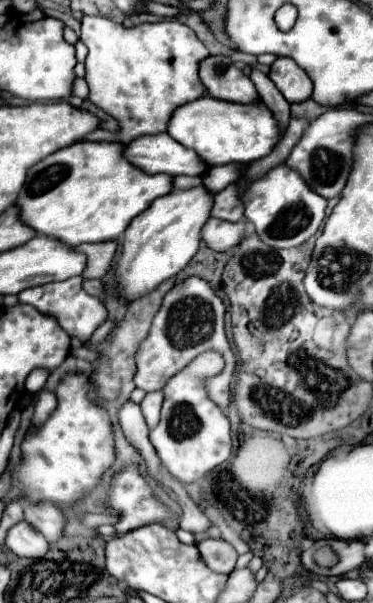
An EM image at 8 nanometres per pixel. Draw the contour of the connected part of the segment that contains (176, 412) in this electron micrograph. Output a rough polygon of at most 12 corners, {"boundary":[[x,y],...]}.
{"boundary":[[205,351],[163,387],[149,433],[165,469],[189,485],[231,455],[229,421],[205,381]]}

